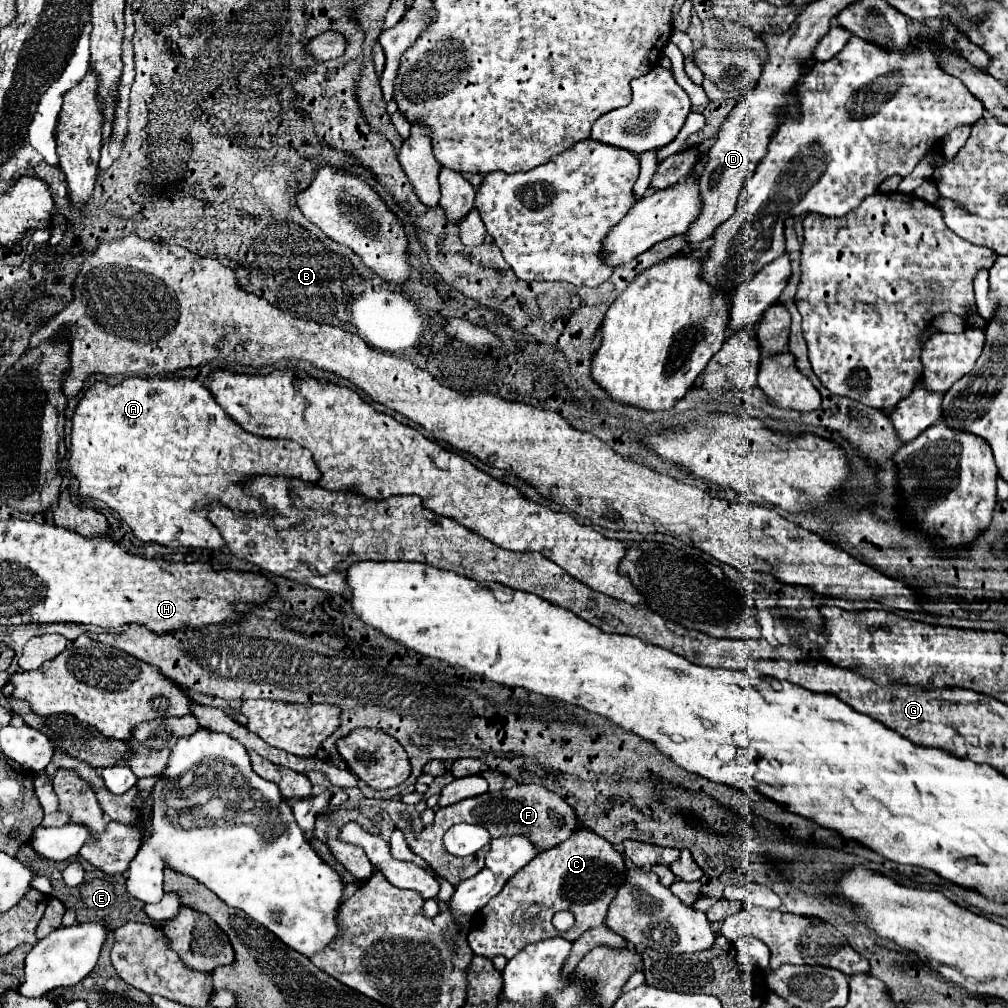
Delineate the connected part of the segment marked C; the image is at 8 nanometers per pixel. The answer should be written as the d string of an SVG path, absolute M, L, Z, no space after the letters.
M586 828L576 830L566 842L540 852L504 884L504 890L472 918L468 944L474 954L486 958L498 954L514 958L524 946L560 934L552 926L552 916L558 910L574 912L578 924L560 934L574 942L586 930L604 924L608 906L616 898L616 890L624 884L626 874L628 868L622 854L606 838Z

